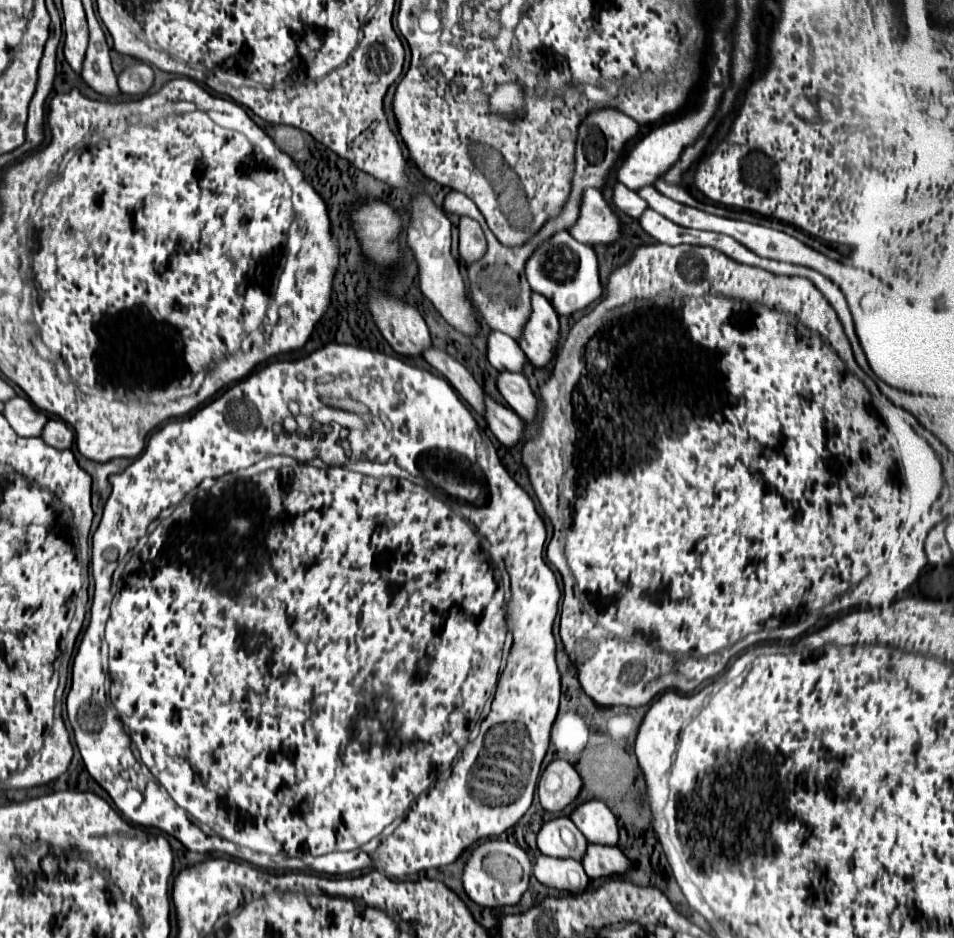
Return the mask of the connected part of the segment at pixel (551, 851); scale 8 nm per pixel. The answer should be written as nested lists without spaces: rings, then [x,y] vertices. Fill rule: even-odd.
[[[556,818],[556,820],[550,820],[542,826],[542,830],[538,832],[538,848],[542,854],[546,856],[554,856],[554,858],[574,858],[574,860],[582,860],[584,856],[584,850],[588,846],[588,840],[582,836],[582,832],[574,826],[574,822],[570,818]],[[562,828],[570,828],[576,836],[576,842],[578,842],[578,848],[576,850],[570,850],[564,842],[562,842],[562,836],[560,836],[560,830]]]

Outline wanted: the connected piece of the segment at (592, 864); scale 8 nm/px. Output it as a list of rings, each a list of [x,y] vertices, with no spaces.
[[[590,844],[588,850],[586,850],[586,856],[582,860],[582,866],[584,866],[586,874],[592,880],[596,880],[596,878],[608,878],[608,876],[626,874],[630,870],[632,862],[616,846]]]

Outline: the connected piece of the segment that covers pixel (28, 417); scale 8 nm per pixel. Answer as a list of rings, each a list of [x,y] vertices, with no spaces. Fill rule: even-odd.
[[[12,398],[6,402],[6,410],[4,410],[4,416],[8,418],[10,426],[14,428],[14,432],[18,436],[40,436],[40,430],[44,430],[46,422],[48,422],[48,416],[46,412],[38,412],[32,402],[24,400],[24,398]]]

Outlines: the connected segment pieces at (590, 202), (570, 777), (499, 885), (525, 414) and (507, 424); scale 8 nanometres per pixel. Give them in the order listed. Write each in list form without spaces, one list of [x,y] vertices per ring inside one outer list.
[[[588,188],[582,202],[582,214],[570,234],[588,246],[610,246],[620,242],[622,224],[612,212],[608,200],[600,190]]]
[[[566,760],[550,762],[538,782],[540,804],[546,812],[562,812],[578,798],[580,790],[582,778]]]
[[[486,840],[472,850],[472,856],[462,874],[462,882],[472,902],[486,908],[500,908],[500,906],[514,906],[520,902],[522,894],[528,890],[530,876],[532,876],[532,862],[520,846],[510,844],[506,840]]]
[[[500,372],[498,376],[498,390],[508,402],[508,406],[524,420],[532,422],[538,414],[538,400],[530,388],[530,382],[524,374],[514,372]]]
[[[486,396],[486,422],[494,436],[500,440],[502,446],[514,448],[522,436],[524,436],[524,422],[506,406],[494,402],[490,396]]]

